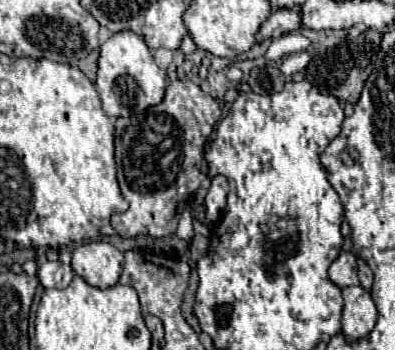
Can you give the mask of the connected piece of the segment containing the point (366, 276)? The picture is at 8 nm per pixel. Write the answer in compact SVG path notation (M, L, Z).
M356 258L356 268L358 268L358 278L360 278L360 284L366 288L366 290L370 290L370 286L372 286L372 280L374 280L374 276L372 276L372 270L368 268L368 264L362 260L362 258Z

